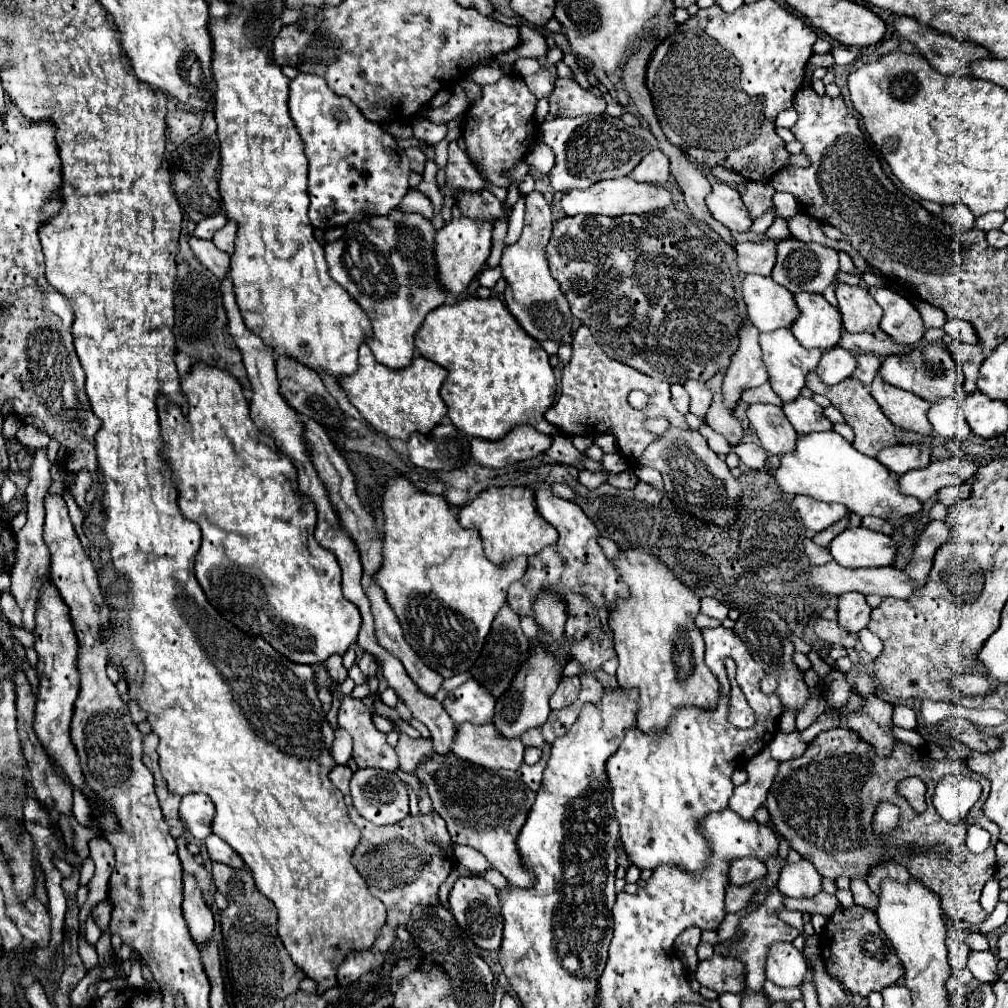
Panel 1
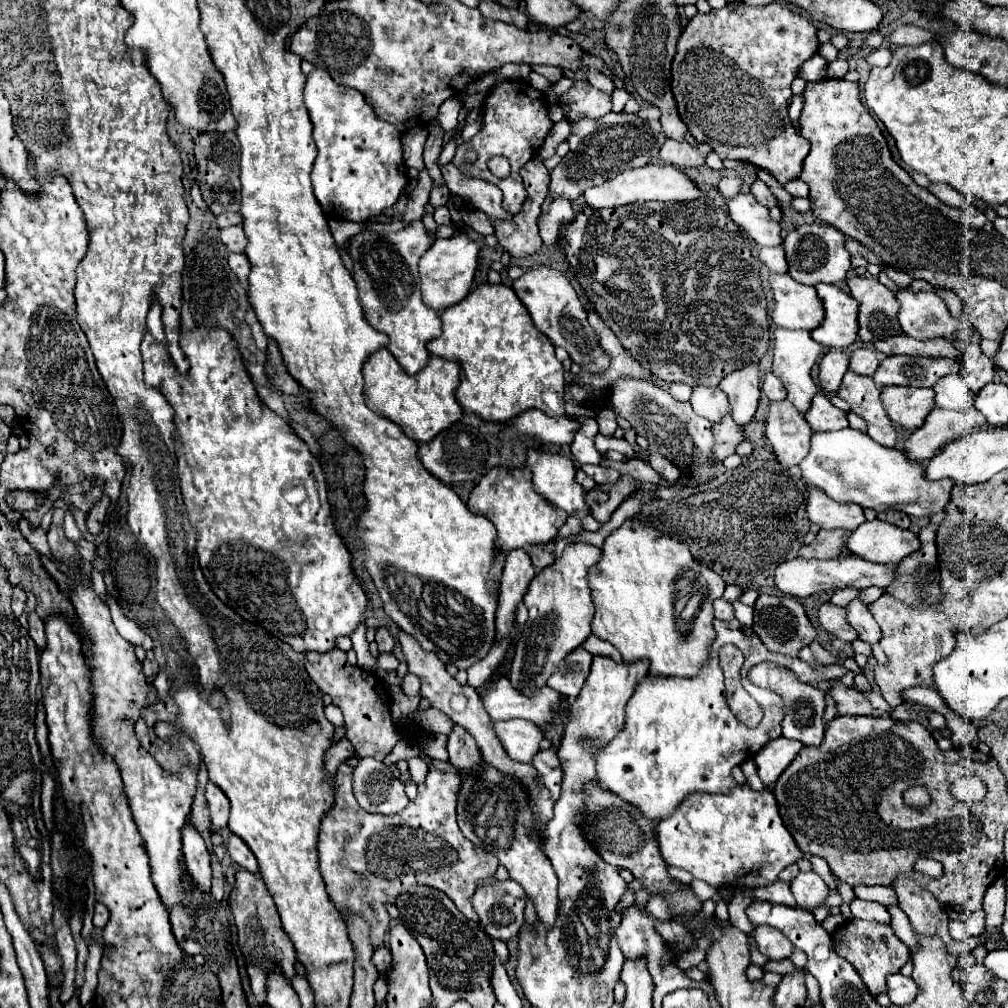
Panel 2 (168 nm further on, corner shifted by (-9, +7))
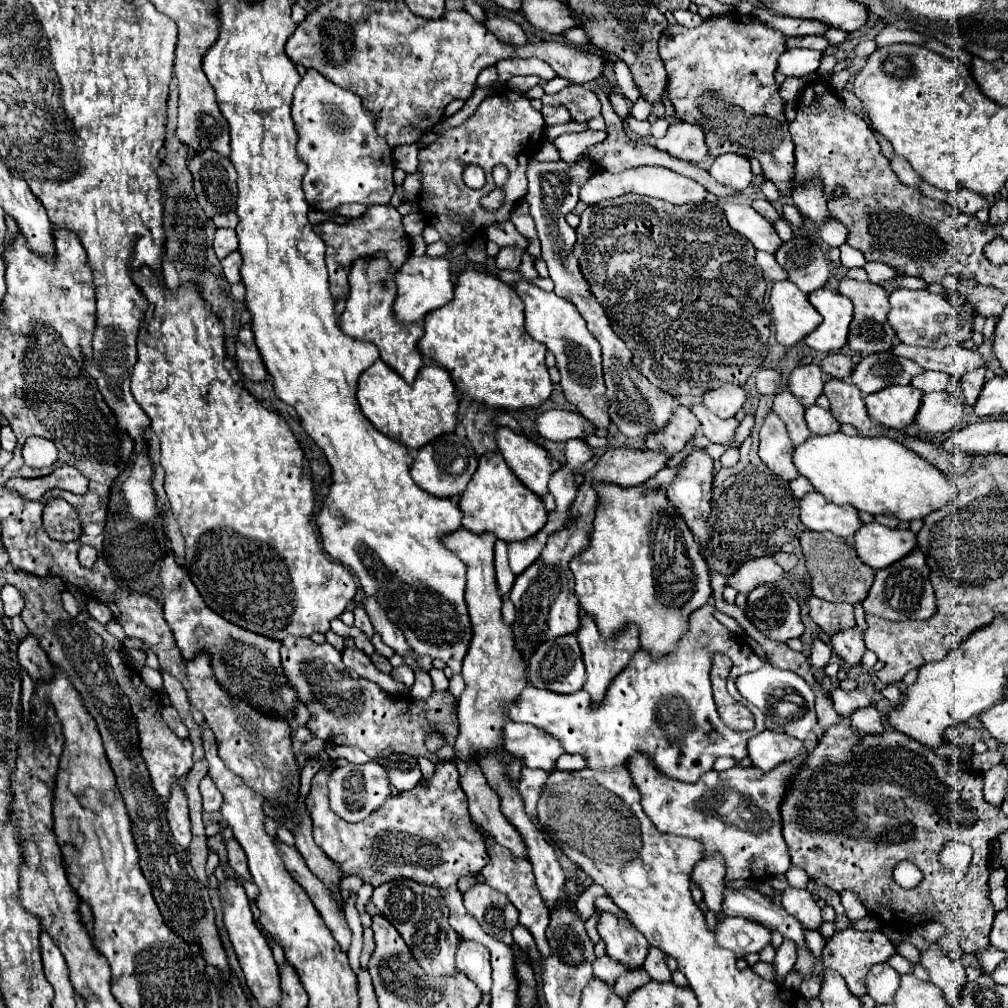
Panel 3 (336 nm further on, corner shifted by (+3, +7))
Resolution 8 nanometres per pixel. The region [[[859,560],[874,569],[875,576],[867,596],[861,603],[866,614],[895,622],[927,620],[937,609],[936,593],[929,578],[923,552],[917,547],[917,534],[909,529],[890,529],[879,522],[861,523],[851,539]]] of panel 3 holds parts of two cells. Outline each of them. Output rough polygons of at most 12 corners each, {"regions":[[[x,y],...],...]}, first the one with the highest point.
{"regions":[[[861,523],[851,539],[874,571],[917,547],[917,534]],[[919,547],[875,571],[861,603],[895,622],[927,620],[936,593]]]}

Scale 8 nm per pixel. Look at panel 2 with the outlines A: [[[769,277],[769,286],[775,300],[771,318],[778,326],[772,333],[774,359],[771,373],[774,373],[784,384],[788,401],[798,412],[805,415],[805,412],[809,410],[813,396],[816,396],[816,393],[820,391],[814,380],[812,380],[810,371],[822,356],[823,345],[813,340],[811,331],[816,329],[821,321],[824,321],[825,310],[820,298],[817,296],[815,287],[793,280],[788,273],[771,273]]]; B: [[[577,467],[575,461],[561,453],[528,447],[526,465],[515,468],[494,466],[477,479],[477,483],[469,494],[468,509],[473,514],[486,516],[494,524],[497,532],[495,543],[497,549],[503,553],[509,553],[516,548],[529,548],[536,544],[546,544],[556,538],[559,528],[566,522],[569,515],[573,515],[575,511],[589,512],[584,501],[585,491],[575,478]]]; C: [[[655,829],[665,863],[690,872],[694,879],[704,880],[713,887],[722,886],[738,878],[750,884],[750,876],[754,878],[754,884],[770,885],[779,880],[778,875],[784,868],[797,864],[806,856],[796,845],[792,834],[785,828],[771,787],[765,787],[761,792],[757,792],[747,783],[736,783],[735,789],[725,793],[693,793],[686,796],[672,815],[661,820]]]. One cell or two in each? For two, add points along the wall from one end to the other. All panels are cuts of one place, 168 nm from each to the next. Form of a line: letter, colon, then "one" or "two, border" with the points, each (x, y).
A: two, border (778, 327), (807, 329), (810, 332)
B: two, border (526, 464), (531, 474), (532, 487), (552, 504), (561, 507), (568, 515)
C: one

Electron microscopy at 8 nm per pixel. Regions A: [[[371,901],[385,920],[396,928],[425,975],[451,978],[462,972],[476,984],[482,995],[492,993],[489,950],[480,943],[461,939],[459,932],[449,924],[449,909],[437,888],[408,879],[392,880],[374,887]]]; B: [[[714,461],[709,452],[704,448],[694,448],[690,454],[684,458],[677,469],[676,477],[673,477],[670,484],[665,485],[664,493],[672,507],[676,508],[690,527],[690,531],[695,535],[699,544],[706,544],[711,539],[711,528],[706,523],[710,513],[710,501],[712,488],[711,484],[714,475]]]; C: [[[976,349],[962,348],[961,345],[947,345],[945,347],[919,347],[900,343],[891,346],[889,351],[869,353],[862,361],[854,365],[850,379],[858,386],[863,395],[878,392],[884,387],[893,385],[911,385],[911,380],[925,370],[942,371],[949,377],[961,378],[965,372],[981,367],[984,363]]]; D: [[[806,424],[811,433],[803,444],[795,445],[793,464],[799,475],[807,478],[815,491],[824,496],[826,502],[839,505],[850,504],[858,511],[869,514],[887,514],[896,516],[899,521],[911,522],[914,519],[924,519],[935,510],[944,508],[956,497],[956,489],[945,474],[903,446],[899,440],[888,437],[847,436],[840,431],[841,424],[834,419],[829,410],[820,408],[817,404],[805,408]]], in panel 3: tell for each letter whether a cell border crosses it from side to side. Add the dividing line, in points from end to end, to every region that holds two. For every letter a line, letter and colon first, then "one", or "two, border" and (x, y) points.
A: two, border (461, 939), (454, 957), (455, 967), (459, 971)
B: one
C: two, border (889, 351), (907, 359), (912, 359), (925, 369)
D: two, border (839, 431), (825, 434), (811, 435)

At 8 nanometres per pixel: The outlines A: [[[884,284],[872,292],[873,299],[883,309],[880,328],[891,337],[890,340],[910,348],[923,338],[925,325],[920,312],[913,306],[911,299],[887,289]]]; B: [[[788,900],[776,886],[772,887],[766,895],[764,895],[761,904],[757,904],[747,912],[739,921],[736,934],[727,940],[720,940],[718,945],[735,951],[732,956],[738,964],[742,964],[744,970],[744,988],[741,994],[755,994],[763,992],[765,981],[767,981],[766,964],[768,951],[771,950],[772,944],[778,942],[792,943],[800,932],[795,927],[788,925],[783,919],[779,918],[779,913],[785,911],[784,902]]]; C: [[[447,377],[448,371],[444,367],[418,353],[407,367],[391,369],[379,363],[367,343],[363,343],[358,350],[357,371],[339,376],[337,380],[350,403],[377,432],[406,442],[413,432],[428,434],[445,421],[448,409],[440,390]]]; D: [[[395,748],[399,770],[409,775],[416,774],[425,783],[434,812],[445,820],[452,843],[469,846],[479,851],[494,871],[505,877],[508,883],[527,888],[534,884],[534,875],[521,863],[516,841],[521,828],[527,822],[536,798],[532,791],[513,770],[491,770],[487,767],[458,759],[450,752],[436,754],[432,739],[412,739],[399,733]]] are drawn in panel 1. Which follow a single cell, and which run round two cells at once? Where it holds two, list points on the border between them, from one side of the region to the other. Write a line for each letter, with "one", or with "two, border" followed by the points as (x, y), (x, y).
A: one
B: one
C: one
D: two, border (436, 754), (426, 759), (416, 769), (416, 773)

